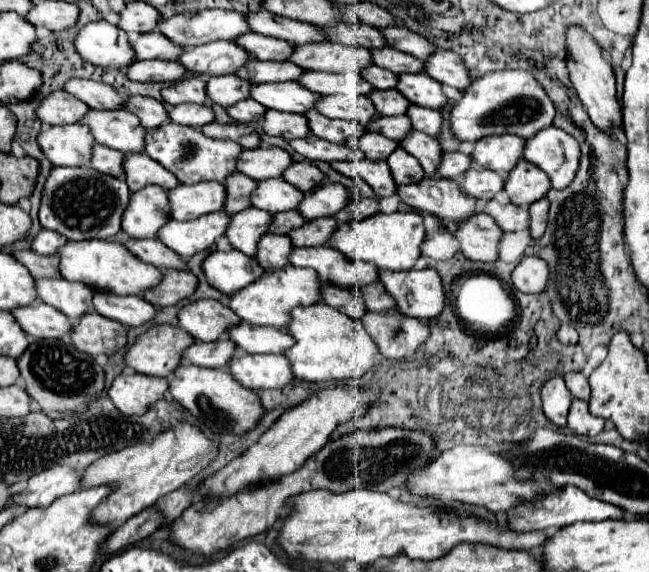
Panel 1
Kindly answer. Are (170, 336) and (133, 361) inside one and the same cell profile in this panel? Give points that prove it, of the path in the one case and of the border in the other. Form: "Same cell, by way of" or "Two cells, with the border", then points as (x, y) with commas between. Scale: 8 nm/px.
Same cell, by way of (150, 352)

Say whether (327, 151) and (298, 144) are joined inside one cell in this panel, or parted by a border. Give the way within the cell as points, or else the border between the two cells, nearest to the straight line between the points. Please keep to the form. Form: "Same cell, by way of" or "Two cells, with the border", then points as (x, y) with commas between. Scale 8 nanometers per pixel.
Same cell, by way of (317, 152)

